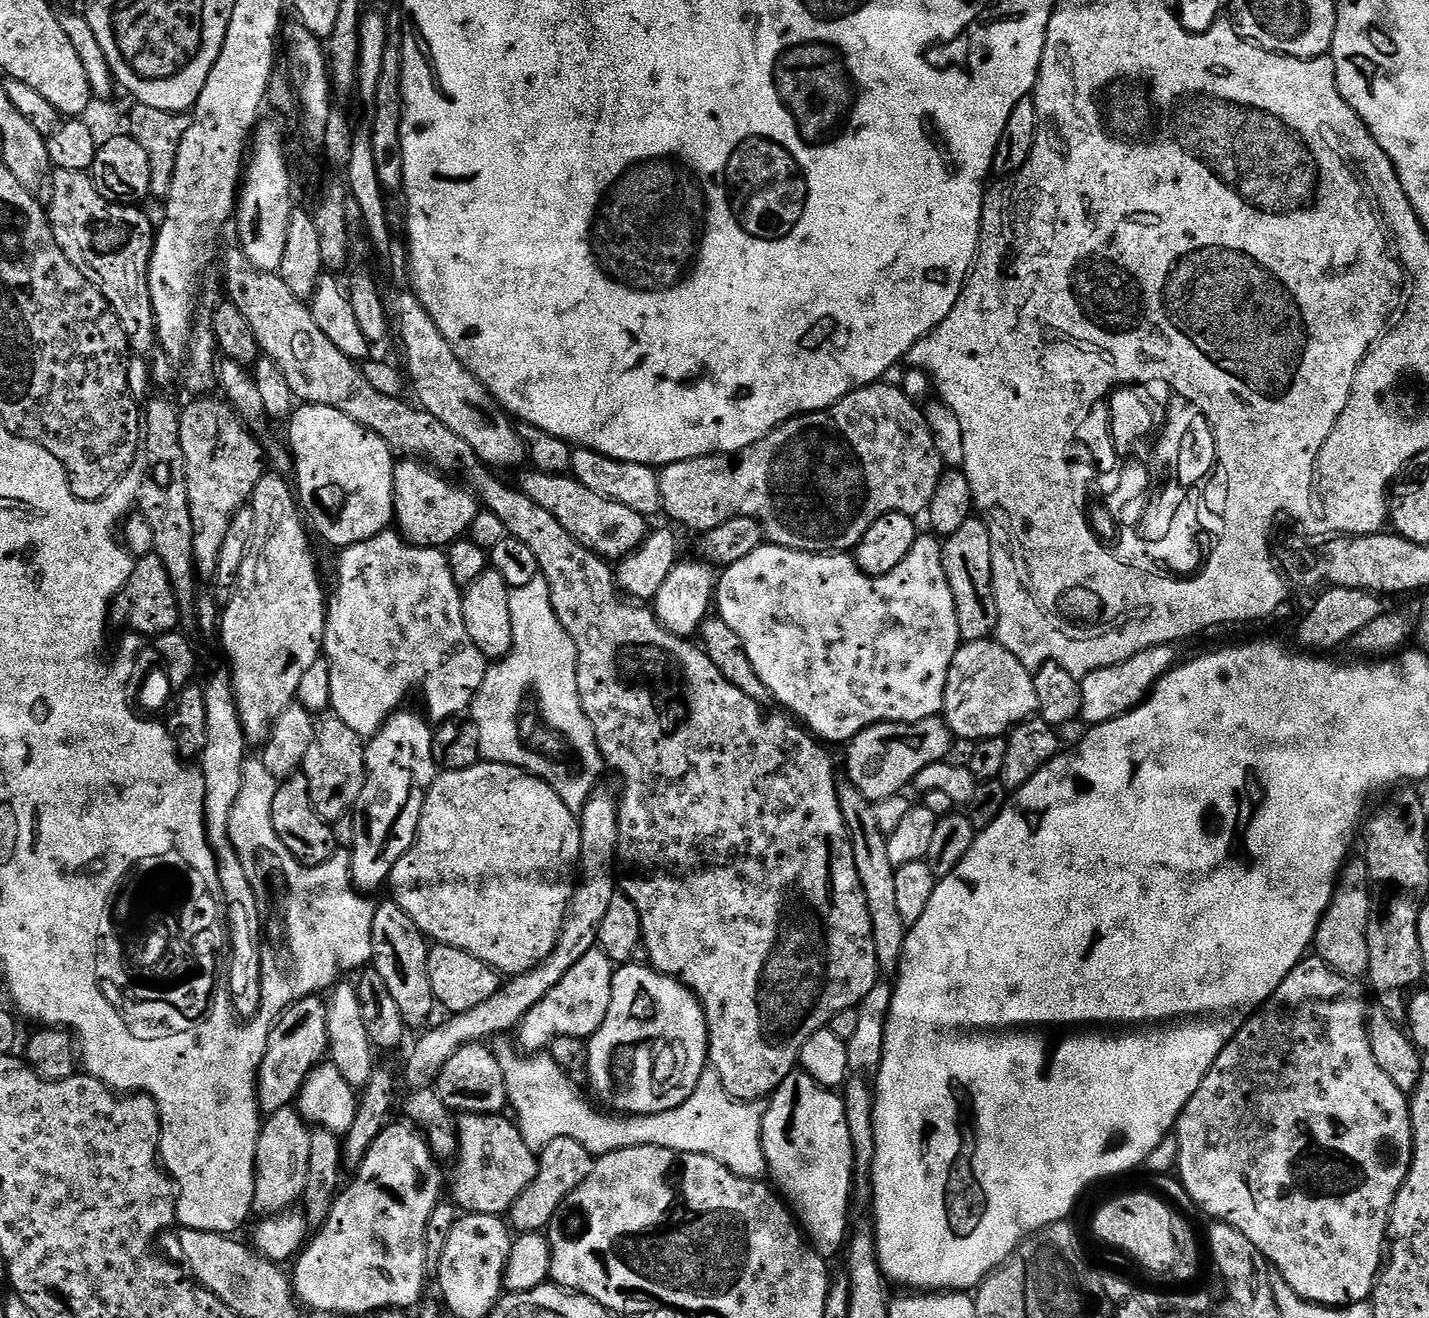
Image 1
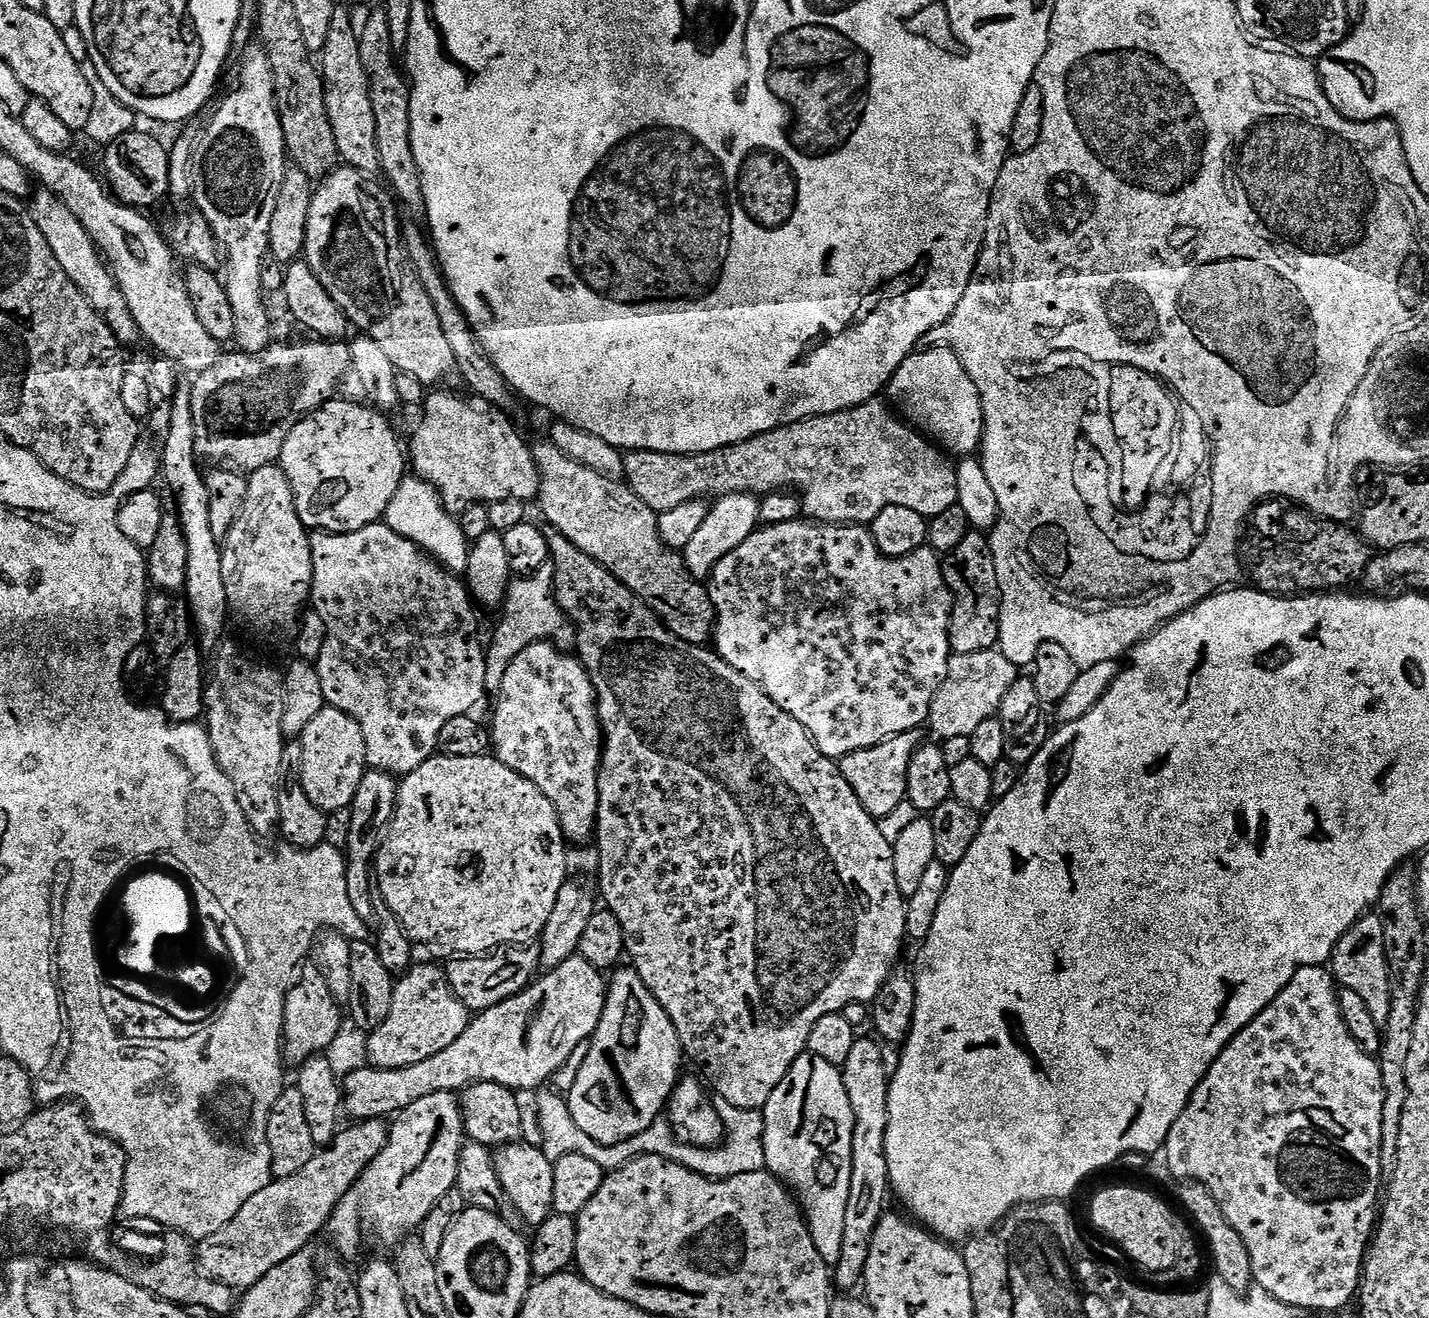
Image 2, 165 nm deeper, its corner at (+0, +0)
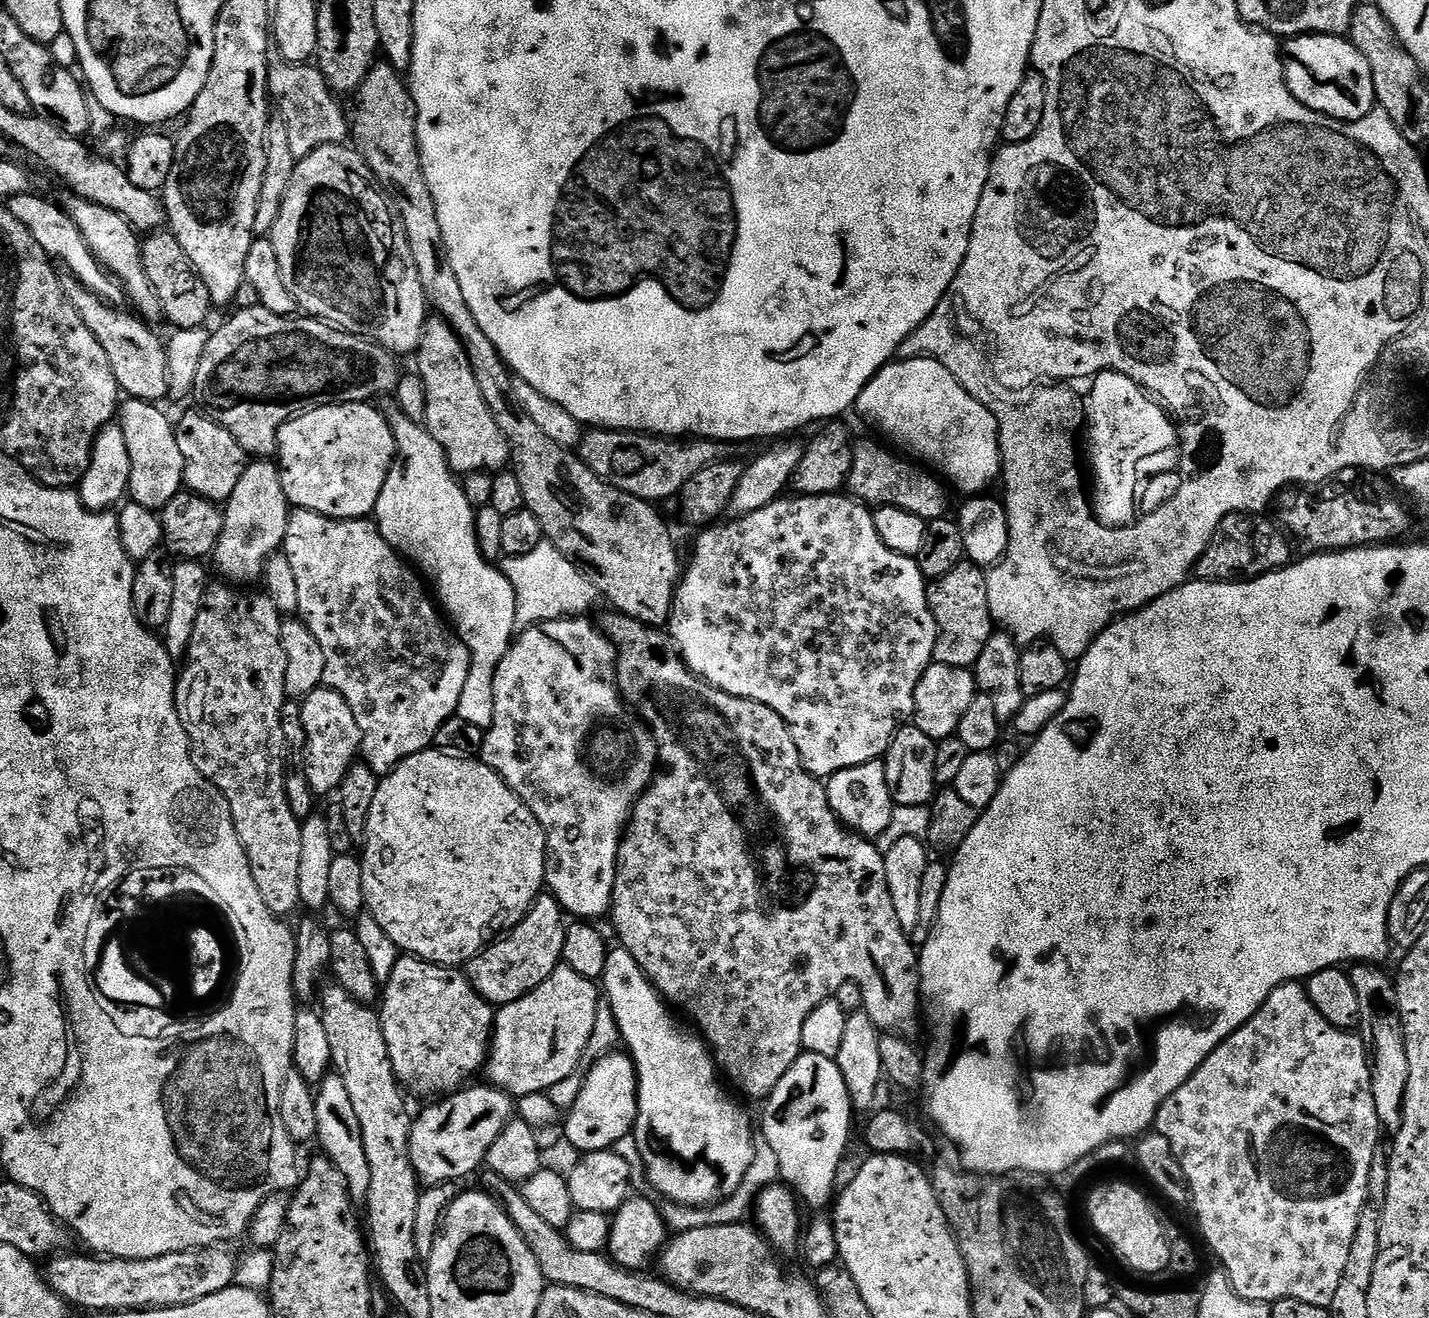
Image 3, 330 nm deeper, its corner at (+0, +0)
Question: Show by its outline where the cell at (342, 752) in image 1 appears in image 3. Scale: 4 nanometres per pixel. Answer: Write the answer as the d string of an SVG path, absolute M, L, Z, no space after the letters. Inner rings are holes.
M327 686L315 688L303 697L304 732L308 735L308 785L317 797L335 793L346 778L352 765L357 763L364 747L364 731L355 708L340 692Z

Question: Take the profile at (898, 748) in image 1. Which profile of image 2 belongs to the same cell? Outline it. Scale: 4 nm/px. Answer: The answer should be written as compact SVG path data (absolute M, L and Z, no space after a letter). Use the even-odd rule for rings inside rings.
M919 731L898 734L878 746L839 757L840 772L846 782L850 782L854 794L858 794L858 802L862 802L871 816L879 818L890 814L890 810L894 810L894 806L898 806L907 797L906 774L910 770L910 758L914 758L914 754L920 749L920 735Z

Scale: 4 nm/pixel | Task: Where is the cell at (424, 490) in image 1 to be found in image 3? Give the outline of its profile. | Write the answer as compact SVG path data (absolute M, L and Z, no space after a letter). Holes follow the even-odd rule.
M432 318L424 325L419 356L418 374L424 379L428 403L426 427L444 448L452 471L467 474L503 469L512 460L512 444L483 397L466 346L447 320Z

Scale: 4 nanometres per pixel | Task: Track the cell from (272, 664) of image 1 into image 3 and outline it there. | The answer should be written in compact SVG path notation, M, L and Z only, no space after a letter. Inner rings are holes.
M260 458L249 463L242 474L242 482L227 501L224 532L216 543L214 561L220 572L232 582L256 580L265 575L268 560L284 547L290 517L288 495L284 493L281 471L275 463ZM232 579L232 580L231 580Z

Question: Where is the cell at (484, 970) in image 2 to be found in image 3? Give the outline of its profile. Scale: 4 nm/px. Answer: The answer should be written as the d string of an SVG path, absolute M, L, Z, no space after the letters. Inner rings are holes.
M542 894L532 905L532 911L525 916L523 922L517 924L511 932L507 933L506 938L497 939L488 947L482 948L473 960L468 961L466 974L472 984L475 985L480 996L489 1004L503 1006L514 1002L518 998L530 994L538 986L542 986L542 982L546 982L546 978L550 978L550 974L554 974L554 970L561 967L568 926L569 921L566 919L564 907L559 900L551 894Z

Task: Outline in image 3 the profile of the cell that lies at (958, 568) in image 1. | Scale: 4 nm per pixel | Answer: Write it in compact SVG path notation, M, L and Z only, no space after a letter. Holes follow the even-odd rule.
M971 562L956 565L931 585L928 603L932 606L936 625L940 628L936 636L935 663L971 669L978 658L982 658L982 650L986 650L986 642L990 642L994 631L985 569Z

